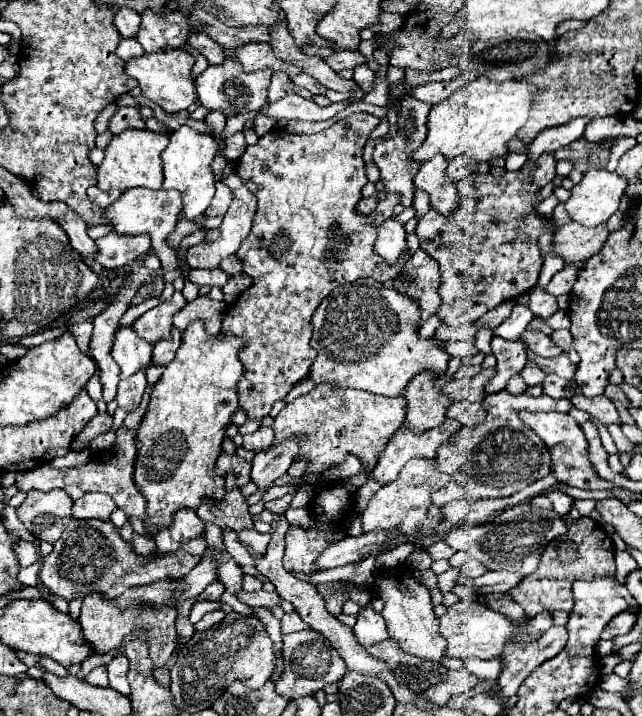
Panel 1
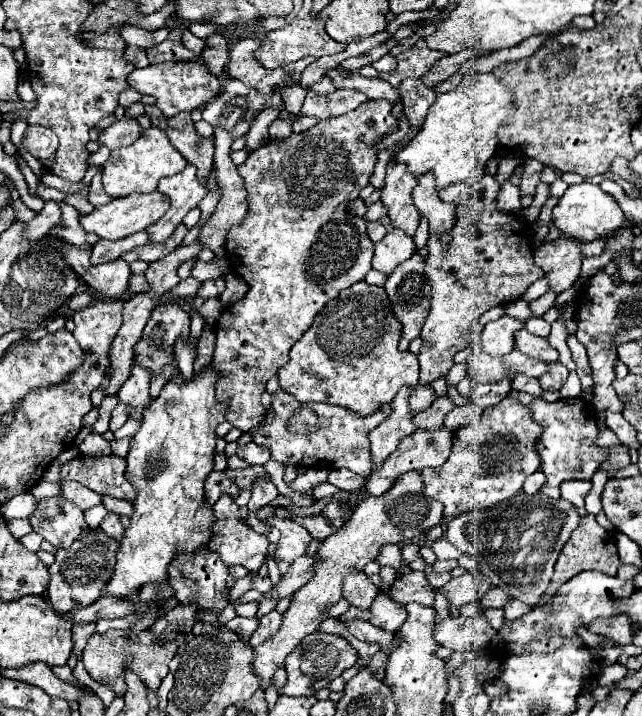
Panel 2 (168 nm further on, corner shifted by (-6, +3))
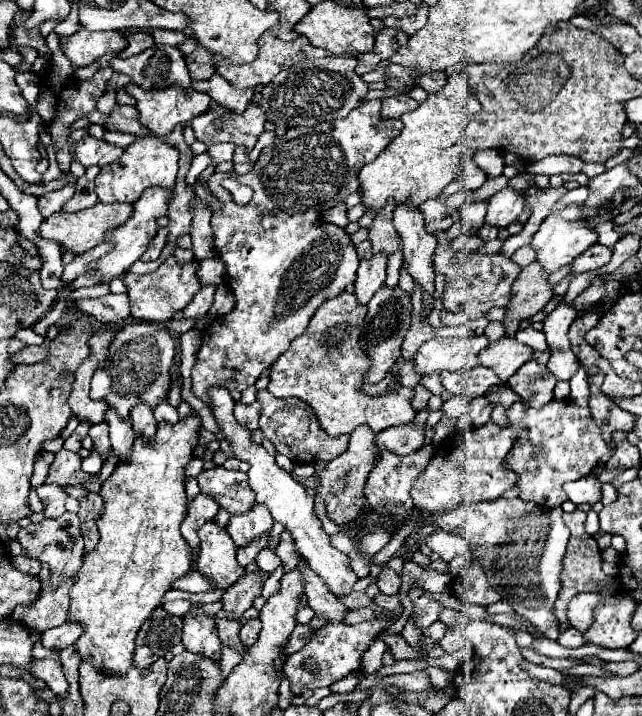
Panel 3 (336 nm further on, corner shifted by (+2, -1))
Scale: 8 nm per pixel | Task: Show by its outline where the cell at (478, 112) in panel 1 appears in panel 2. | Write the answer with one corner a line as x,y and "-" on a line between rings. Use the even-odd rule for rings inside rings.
470,74
456,90
440,94
430,106
422,130
412,138
408,148
396,154
396,162
404,162
408,170
418,176
434,172
438,190
464,180
480,180
488,160
498,148
496,132
506,118
514,114
514,92
500,84
494,74

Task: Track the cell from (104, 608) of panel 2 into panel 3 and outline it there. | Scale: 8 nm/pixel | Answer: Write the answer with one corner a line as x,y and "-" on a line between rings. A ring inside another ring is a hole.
62,624
58,628
52,628
44,632
42,636
42,646
50,650
64,650
66,646
72,646
80,638
80,624

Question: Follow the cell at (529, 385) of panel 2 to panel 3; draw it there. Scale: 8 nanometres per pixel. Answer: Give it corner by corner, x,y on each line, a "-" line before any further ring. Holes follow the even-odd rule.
492,386
488,388
488,392
484,394
484,398
492,404
492,406
504,406
506,410
520,400
520,396
516,396
516,392
512,392
508,386

